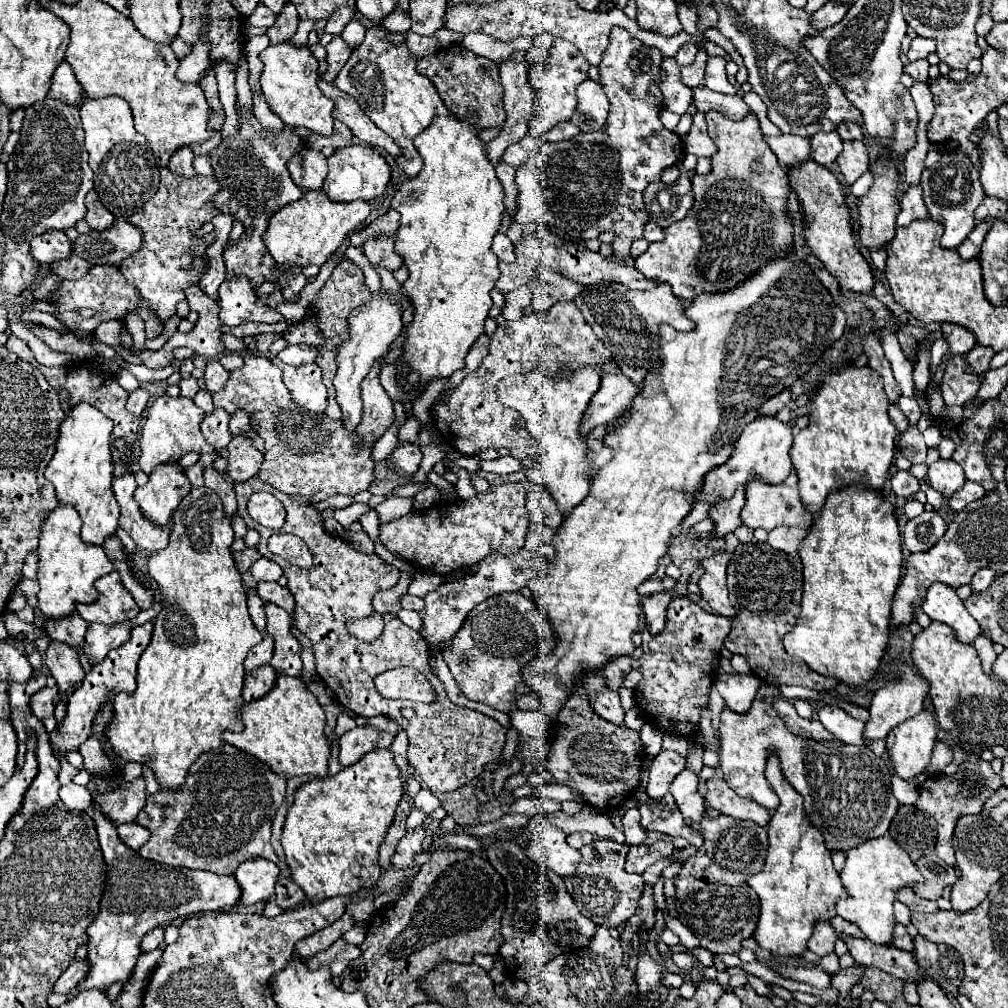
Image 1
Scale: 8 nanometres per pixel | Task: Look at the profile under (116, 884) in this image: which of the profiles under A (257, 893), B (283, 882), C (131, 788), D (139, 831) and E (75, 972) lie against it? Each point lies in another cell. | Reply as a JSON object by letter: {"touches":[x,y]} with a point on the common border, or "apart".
{"A":{"touches":[239,889]},"B":{"touches":[182,867]},"C":{"touches":[103,809]},"D":{"touches":[124,842]},"E":{"touches":[87,972]}}

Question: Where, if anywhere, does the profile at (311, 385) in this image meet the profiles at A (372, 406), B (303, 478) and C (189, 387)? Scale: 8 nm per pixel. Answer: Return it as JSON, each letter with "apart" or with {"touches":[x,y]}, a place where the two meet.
{"A":"apart","B":{"touches":[289,392]},"C":"apart"}

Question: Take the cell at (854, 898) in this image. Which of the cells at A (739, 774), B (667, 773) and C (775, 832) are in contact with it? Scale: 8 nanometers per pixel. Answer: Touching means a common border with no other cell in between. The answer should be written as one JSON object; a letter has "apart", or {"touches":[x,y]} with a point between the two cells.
{"A":{"touches":[867,839]},"B":"apart","C":{"touches":[842,895]}}

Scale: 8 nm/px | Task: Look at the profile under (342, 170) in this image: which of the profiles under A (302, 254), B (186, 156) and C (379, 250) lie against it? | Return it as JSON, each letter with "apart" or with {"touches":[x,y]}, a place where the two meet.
{"A":{"touches":[340,201]},"B":"apart","C":"apart"}

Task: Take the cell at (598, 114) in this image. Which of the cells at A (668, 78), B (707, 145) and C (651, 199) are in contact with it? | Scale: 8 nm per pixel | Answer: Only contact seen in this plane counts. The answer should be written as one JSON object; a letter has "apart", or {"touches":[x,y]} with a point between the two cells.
{"A":"apart","B":"apart","C":"apart"}

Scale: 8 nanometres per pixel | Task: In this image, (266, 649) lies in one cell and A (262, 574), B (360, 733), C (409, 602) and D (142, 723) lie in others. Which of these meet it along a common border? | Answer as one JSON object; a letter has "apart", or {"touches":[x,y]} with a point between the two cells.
{"A":"apart","B":"apart","C":"apart","D":{"touches":[248,653]}}

